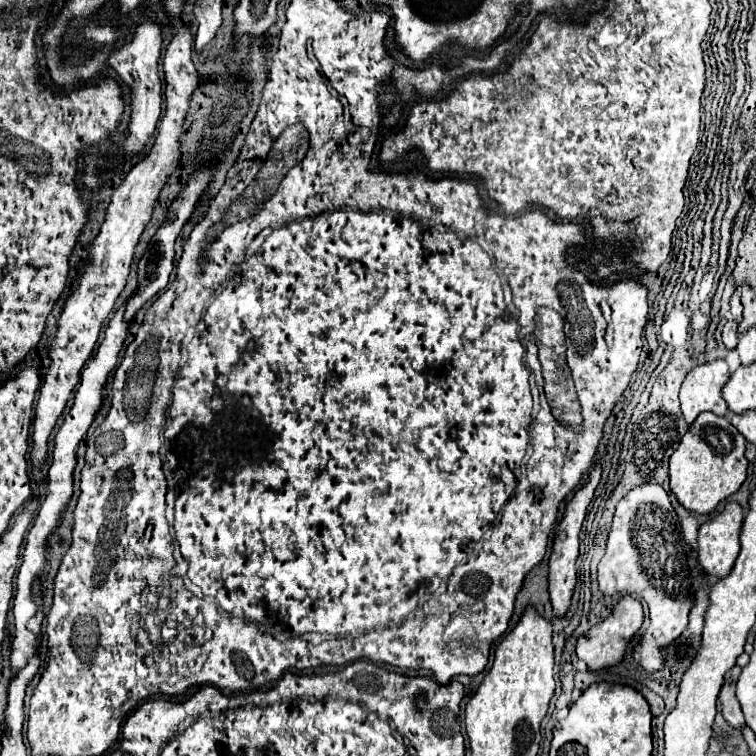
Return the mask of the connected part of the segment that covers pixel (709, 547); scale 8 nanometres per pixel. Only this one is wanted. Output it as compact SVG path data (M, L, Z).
M729 502L719 516L699 528L699 564L709 576L725 578L731 572L739 554L741 524L743 508Z

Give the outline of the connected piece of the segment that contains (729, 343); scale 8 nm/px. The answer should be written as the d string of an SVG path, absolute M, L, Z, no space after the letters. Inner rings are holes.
M729 320L725 326L723 326L723 342L725 346L731 350L737 346L737 322L735 320Z

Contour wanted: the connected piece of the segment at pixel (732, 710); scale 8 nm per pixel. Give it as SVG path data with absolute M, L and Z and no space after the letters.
M733 666L727 674L725 674L725 684L719 692L719 700L723 704L723 716L725 720L733 726L733 728L743 728L745 726L745 720L743 720L743 712L741 712L741 706L737 702L737 696L735 696L735 684L737 684L737 678L741 674L741 668L739 666Z

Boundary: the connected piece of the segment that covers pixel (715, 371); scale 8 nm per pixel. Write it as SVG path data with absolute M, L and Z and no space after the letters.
M715 360L693 368L681 386L681 412L687 424L701 412L713 412L717 416L725 416L729 406L721 400L721 388L729 378L727 362Z

